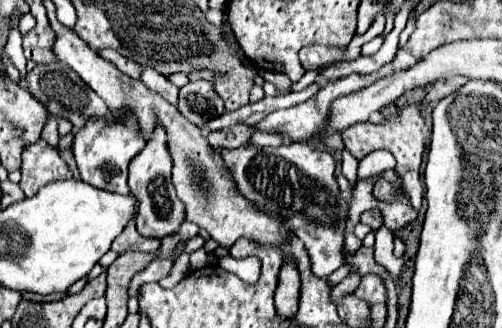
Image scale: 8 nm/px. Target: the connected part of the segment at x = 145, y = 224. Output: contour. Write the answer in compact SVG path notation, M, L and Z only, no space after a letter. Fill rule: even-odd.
M156 127L152 133L152 139L146 143L142 153L138 153L130 163L130 175L128 175L128 187L130 193L138 201L138 213L136 213L136 227L138 233L144 237L156 237L162 239L166 235L172 235L178 231L180 223L184 221L184 205L178 201L172 179L172 159L166 147L166 135L162 127Z

